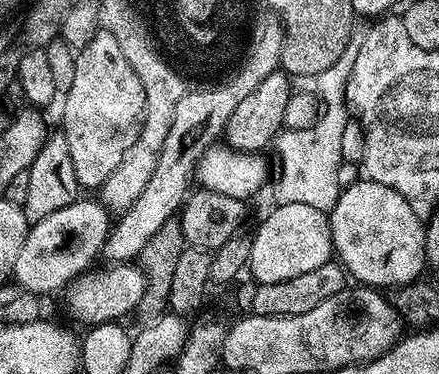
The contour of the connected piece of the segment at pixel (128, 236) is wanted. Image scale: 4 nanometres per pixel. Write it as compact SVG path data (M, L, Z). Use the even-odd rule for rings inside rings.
M272 33L264 37L257 49L248 69L240 73L231 83L210 90L191 92L184 95L179 104L175 104L175 117L171 119L171 128L167 132L167 140L163 140L163 152L159 152L159 164L155 164L155 172L151 172L151 180L140 193L139 198L131 204L121 218L112 223L109 236L105 239L103 258L109 264L129 264L141 255L147 246L147 240L163 228L163 224L174 221L175 215L185 205L185 199L191 193L197 173L197 161L201 159L209 147L224 135L227 120L231 120L231 112L246 97L267 80L267 76L278 73L281 58L278 55L281 38Z

